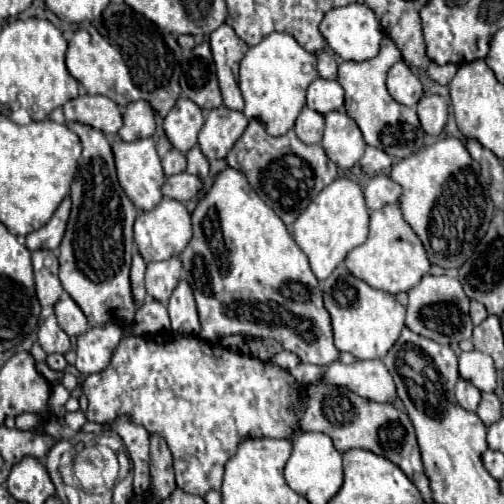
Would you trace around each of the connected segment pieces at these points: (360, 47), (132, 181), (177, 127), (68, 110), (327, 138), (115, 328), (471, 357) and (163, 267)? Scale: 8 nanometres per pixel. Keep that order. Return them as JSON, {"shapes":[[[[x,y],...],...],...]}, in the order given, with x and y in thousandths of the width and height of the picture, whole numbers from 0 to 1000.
{"shapes":[[[[710,4],[655,20],[635,48],[635,63],[647,75],[651,91],[679,119],[698,119],[698,123],[738,119],[754,103],[754,91],[758,91],[758,79],[762,79],[762,56],[750,44],[750,36],[742,32],[742,24],[726,8],[710,8]]],[[[302,274],[286,278],[266,278],[266,282],[242,282],[242,278],[222,278],[222,298],[230,313],[230,337],[234,337],[234,361],[246,373],[250,389],[266,401],[274,417],[306,417],[321,389],[321,369],[329,361],[329,345],[317,329],[317,313],[310,302],[310,282]]],[[[357,194],[341,222],[325,234],[325,262],[345,294],[369,306],[393,282],[397,254],[405,250],[401,218],[369,194]]],[[[155,190],[127,206],[127,230],[135,242],[175,246],[214,270],[242,254],[242,222],[210,190]]],[[[655,222],[647,226],[639,290],[671,333],[694,337],[718,313],[726,282],[710,246],[687,222]]],[[[202,643],[159,663],[151,671],[151,734],[167,746],[202,738],[238,671],[242,651],[234,643]]],[[[933,694],[917,698],[909,714],[913,714],[913,746],[921,754],[933,754],[956,778],[980,778],[988,742],[972,706],[948,694]]],[[[353,508],[321,520],[298,520],[290,536],[290,579],[306,595],[333,603],[333,591],[341,587],[349,563],[357,560],[357,540],[361,520]]]]}

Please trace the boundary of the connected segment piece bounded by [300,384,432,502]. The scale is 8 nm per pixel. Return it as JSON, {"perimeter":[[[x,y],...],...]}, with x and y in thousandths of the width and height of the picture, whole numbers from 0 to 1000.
{"perimeter":[[[615,762],[611,766],[611,802],[607,802],[607,817],[595,833],[595,849],[603,857],[647,857],[659,869],[671,897],[687,897],[698,889],[722,889],[750,905],[770,909],[825,960],[825,968],[837,976],[841,992],[857,996],[817,837],[806,825],[806,817],[786,813],[778,802],[718,790],[687,770]]]}

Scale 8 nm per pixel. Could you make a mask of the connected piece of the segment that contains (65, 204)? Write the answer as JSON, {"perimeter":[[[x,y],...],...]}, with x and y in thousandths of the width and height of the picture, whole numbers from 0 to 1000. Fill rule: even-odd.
{"perimeter":[[[127,393],[115,417],[107,421],[107,429],[95,437],[95,444],[87,444],[79,456],[60,460],[52,468],[52,492],[63,500],[67,496],[111,496],[123,480],[135,425],[139,425],[139,393]]]}

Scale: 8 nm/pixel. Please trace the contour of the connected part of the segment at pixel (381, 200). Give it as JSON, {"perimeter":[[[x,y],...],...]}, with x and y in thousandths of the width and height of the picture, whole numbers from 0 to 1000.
{"perimeter":[[[762,345],[742,349],[722,373],[722,393],[726,393],[730,417],[750,417],[766,405],[782,405],[794,397],[794,385],[798,385],[794,365],[782,365],[782,357],[774,357]]]}

